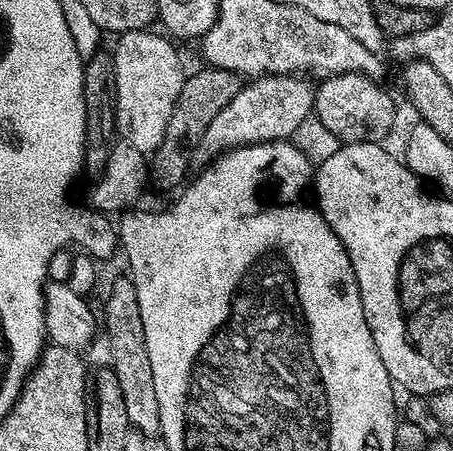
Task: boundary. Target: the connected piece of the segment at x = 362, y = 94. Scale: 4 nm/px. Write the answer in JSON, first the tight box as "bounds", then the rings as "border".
{"bounds":[313,74,393,143],"border":[[[336,74],[320,79],[313,96],[313,114],[342,143],[380,143],[393,126],[393,98],[375,82],[367,74]]]}

